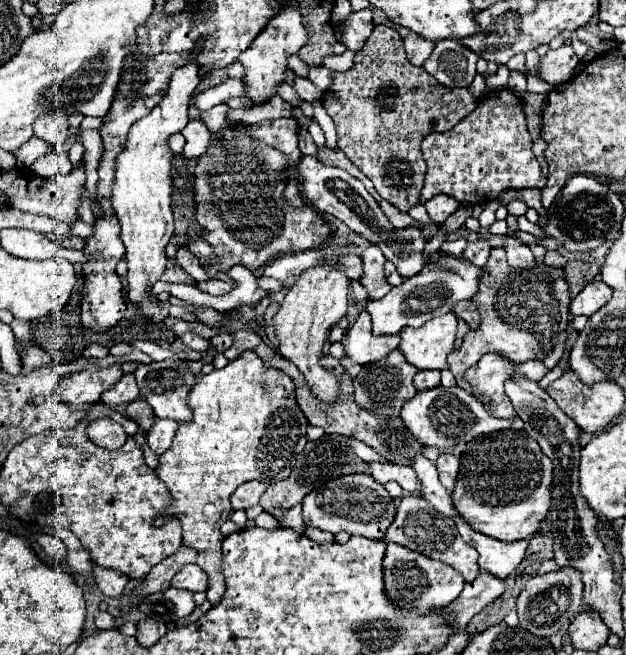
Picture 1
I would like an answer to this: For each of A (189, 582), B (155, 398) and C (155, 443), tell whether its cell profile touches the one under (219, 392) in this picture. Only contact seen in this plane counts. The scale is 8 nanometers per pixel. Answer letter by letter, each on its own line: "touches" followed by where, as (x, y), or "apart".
A: touches (206, 575)
B: touches (187, 402)
C: touches (172, 440)

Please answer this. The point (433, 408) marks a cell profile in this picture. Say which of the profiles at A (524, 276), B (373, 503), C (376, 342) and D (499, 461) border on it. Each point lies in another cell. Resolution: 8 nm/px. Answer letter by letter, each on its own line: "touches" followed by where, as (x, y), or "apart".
A: touches (464, 390)
B: apart
C: apart
D: touches (495, 431)

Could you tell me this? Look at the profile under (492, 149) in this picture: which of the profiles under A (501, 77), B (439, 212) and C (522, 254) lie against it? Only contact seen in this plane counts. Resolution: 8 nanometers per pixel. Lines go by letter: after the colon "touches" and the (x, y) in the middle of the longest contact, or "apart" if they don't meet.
A: touches (497, 89)
B: touches (443, 193)
C: apart

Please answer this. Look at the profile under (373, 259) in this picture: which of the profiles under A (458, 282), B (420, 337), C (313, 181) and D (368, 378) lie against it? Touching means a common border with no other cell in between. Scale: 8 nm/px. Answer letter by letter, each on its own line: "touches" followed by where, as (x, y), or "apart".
A: touches (382, 296)
B: apart
C: touches (379, 250)
D: apart

